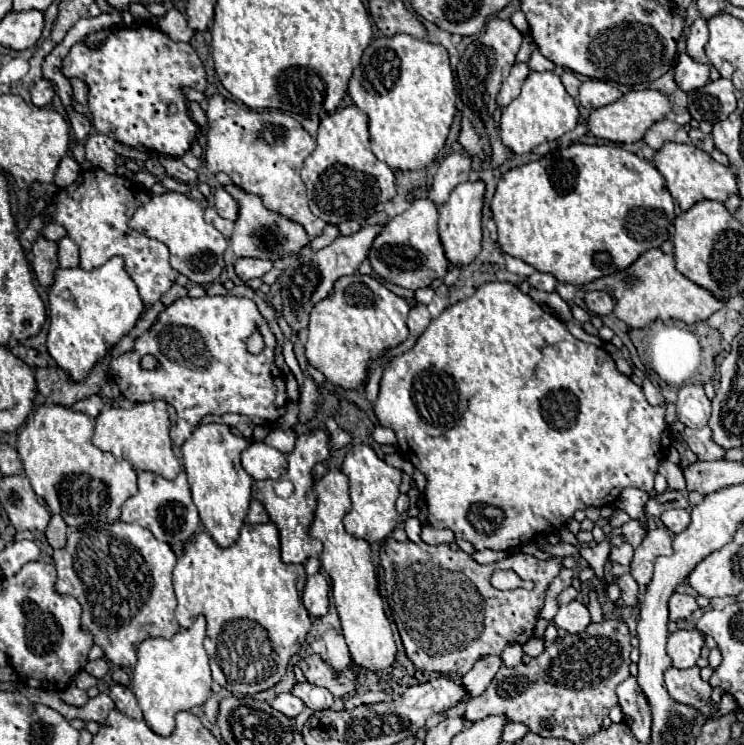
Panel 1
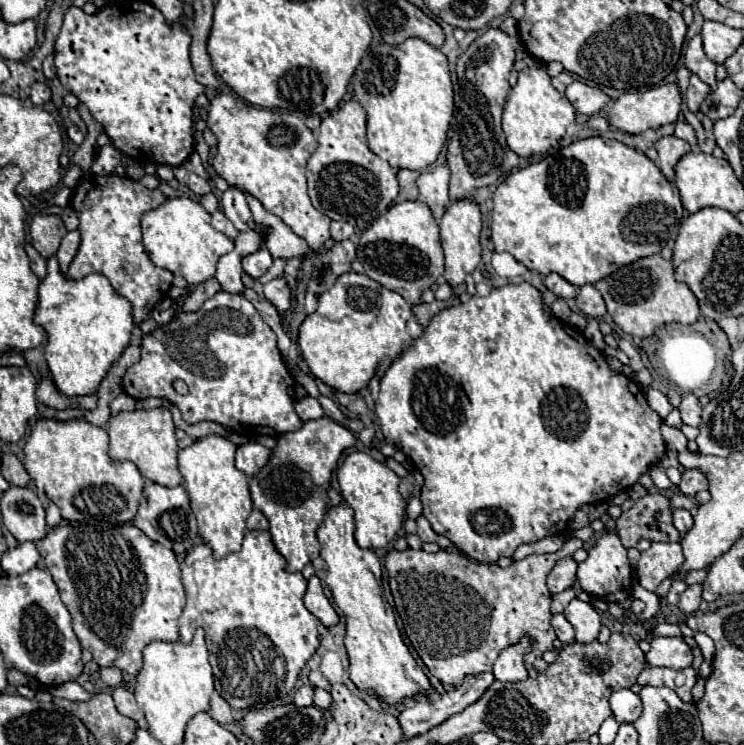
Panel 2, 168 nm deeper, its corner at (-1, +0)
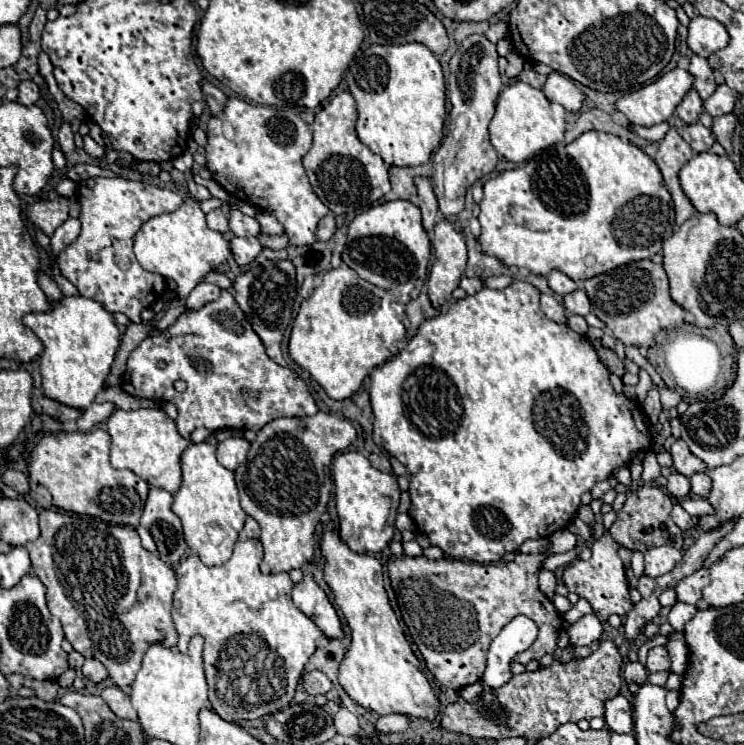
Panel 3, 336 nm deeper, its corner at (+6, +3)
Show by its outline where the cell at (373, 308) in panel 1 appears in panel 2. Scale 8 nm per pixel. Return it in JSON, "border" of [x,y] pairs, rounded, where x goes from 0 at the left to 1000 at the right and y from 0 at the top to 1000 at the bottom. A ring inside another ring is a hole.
{"border":[[[462,366],[452,374],[446,388],[435,391],[427,401],[427,415],[417,420],[409,434],[403,436],[401,463],[406,479],[411,482],[417,498],[435,511],[441,519],[460,525],[460,528],[481,528],[484,522],[495,519],[497,509],[505,501],[505,493],[519,479],[535,479],[540,466],[554,458],[546,434],[551,428],[551,409],[530,391],[513,385],[508,377],[500,377],[495,369],[487,366]]]}

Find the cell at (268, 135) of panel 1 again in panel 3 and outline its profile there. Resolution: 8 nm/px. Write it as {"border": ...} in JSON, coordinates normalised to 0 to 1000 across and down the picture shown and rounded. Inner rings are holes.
{"border":[[[308,132],[300,150],[294,156],[284,156],[278,166],[278,185],[281,191],[276,196],[276,226],[286,234],[289,244],[294,244],[308,260],[321,266],[324,271],[367,285],[383,303],[391,330],[413,330],[426,325],[426,301],[442,285],[442,279],[421,260],[421,252],[415,250],[413,234],[405,223],[405,212],[418,199],[418,177],[413,166],[402,158],[402,153],[383,145],[348,142],[324,132]]]}

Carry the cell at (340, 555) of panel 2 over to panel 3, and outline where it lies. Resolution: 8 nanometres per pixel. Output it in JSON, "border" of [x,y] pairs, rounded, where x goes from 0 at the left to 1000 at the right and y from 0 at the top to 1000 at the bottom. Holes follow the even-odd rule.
{"border":[[[442,709],[431,722],[431,744],[437,752],[434,776],[458,816],[469,843],[472,864],[456,894],[456,918],[461,926],[493,953],[507,958],[550,958],[552,964],[585,964],[590,940],[574,907],[563,899],[536,832],[523,811],[515,789],[515,762],[499,744],[474,741],[456,719],[453,709]]]}

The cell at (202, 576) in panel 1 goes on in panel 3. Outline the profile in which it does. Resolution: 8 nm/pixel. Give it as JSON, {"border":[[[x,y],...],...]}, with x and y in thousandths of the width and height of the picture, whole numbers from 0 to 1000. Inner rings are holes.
{"border":[[[321,725],[310,749],[297,760],[276,760],[267,746],[251,746],[238,757],[238,792],[233,797],[233,835],[241,851],[241,875],[251,872],[257,854],[270,851],[276,856],[273,889],[281,918],[281,942],[300,966],[343,966],[362,961],[391,942],[399,915],[418,878],[423,862],[431,854],[426,838],[410,827],[394,808],[386,805],[394,781],[388,770],[356,773],[348,765],[353,752],[353,733],[348,725]]]}

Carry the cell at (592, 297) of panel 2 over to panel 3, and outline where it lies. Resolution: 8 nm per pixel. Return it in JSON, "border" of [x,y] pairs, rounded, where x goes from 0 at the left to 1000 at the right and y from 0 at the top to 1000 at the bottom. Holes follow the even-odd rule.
{"border":[[[784,387],[767,392],[767,395],[759,395],[759,413],[767,419],[767,421],[781,421],[781,424],[789,424],[794,419],[794,405],[786,395]]]}

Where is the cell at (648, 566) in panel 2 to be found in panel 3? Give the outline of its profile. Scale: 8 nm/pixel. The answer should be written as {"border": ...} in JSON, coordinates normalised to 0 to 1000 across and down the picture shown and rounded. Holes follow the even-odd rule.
{"border":[[[880,733],[867,741],[867,773],[883,776],[905,765],[907,754],[915,752],[915,738],[905,733]]]}

